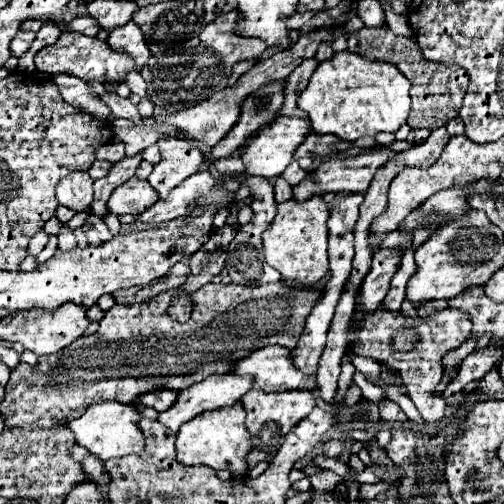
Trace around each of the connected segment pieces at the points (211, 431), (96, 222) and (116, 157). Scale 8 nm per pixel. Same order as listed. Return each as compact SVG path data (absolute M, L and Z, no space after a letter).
M240 403L196 415L192 421L184 423L176 433L178 461L182 465L206 465L216 471L226 469L234 477L246 475L248 453L252 451L252 439L244 425L244 419L246 419L246 413Z
M90 215L86 219L86 223L82 225L82 229L88 235L88 243L90 245L102 245L112 237L112 233L108 231L106 223L102 221L102 217L96 217L96 215Z
M108 143L100 145L96 149L96 159L110 159L110 161L120 161L124 157L124 145L122 143Z

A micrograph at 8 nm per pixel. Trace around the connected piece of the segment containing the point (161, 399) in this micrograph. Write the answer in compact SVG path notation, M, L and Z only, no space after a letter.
M158 389L158 391L150 391L150 393L144 393L138 401L146 407L152 407L156 411L166 411L170 409L174 403L176 403L176 397L178 393L176 391L170 391L170 389Z

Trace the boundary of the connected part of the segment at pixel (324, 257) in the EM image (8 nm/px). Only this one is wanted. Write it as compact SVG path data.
M312 197L310 201L296 205L294 201L286 201L278 205L278 213L270 227L262 233L266 263L278 269L284 281L294 281L300 285L314 285L328 273L328 227L326 221L330 217L328 205L322 197Z

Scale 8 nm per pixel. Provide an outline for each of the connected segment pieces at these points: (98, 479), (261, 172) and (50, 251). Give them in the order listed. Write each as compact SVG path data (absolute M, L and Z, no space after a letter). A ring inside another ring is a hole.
M86 457L82 463L82 471L86 473L86 477L92 481L92 483L108 483L108 473L104 469L104 461L96 459L96 457Z
M280 115L280 121L272 121L272 125L264 129L264 133L256 133L256 137L252 137L252 145L248 145L244 153L240 153L240 159L244 161L244 173L248 173L248 177L266 177L266 179L280 175L292 163L292 155L306 135L308 135L306 119Z
M49 236L48 243L45 248L37 255L36 264L41 265L44 261L50 259L58 249L58 239L57 236Z

